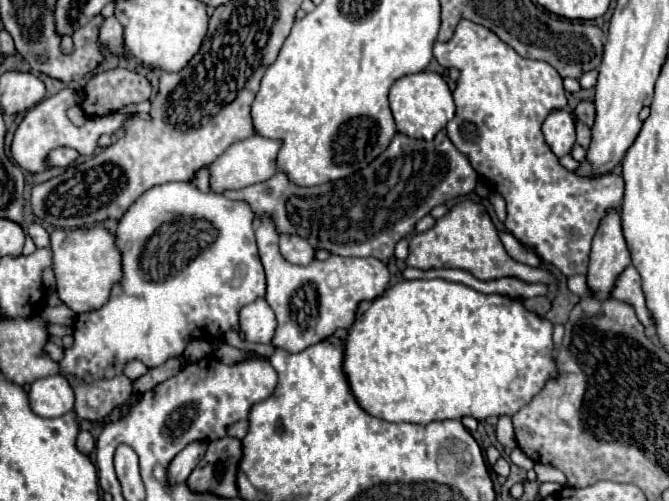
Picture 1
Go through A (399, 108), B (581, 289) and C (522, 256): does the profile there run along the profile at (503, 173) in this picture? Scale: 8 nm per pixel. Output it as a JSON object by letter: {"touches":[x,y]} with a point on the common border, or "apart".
{"A":{"touches":[455,110]},"B":{"touches":[576,274]},"C":{"touches":[523,246]}}

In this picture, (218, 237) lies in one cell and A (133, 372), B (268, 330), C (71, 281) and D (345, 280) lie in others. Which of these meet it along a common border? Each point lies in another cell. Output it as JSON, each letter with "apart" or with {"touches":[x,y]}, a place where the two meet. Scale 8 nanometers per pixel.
{"A":{"touches":[139,361]},"B":{"touches":[243,307]},"C":{"touches":[114,283]},"D":{"touches":[259,258]}}

